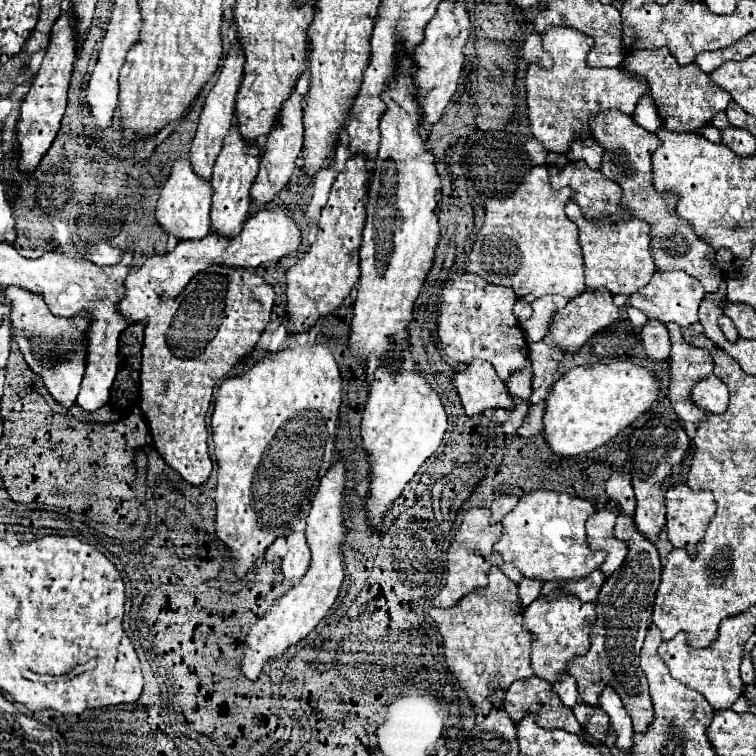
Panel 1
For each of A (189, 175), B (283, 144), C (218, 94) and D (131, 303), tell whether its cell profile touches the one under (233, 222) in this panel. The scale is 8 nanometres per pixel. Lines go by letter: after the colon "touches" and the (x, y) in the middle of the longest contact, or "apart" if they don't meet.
A: touches (210, 205)
B: touches (254, 180)
C: touches (219, 152)
D: touches (229, 238)

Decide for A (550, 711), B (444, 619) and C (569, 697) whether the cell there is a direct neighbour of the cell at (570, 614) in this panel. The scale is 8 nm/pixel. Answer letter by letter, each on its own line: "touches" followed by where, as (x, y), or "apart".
A: touches (543, 679)
B: touches (531, 644)
C: touches (559, 678)

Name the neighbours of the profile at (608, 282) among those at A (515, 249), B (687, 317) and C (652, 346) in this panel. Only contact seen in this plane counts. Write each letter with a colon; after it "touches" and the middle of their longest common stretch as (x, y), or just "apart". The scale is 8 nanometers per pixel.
A: touches (578, 241)
B: touches (645, 284)
C: apart

